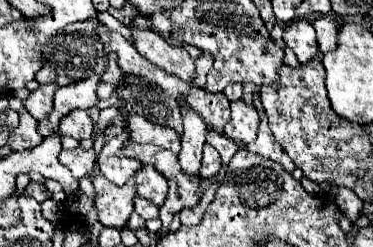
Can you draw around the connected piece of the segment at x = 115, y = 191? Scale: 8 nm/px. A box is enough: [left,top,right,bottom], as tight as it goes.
[92,174,136,230]

